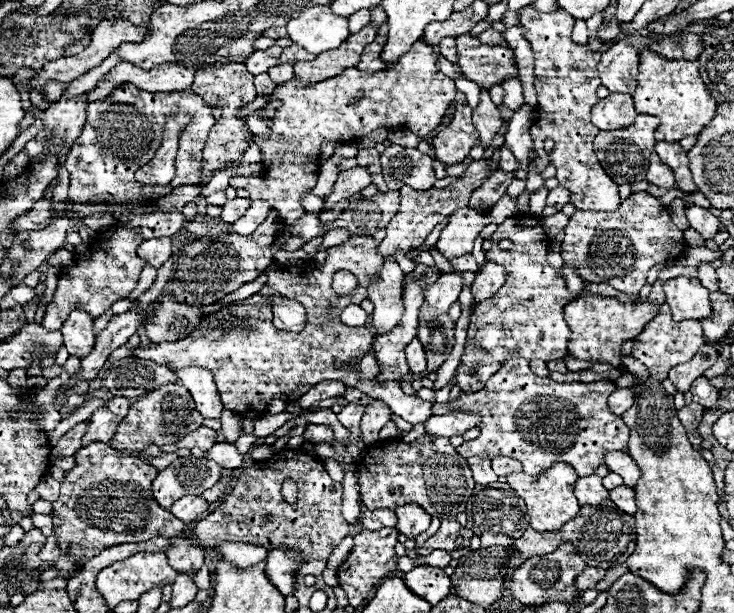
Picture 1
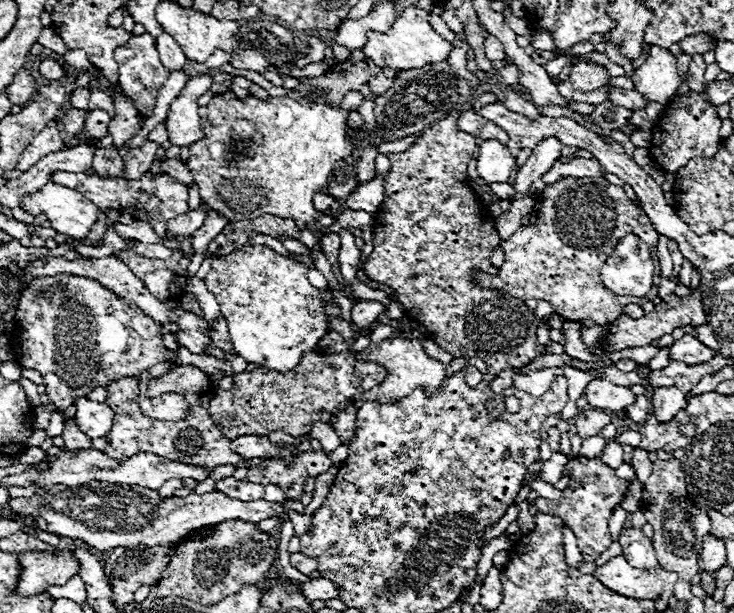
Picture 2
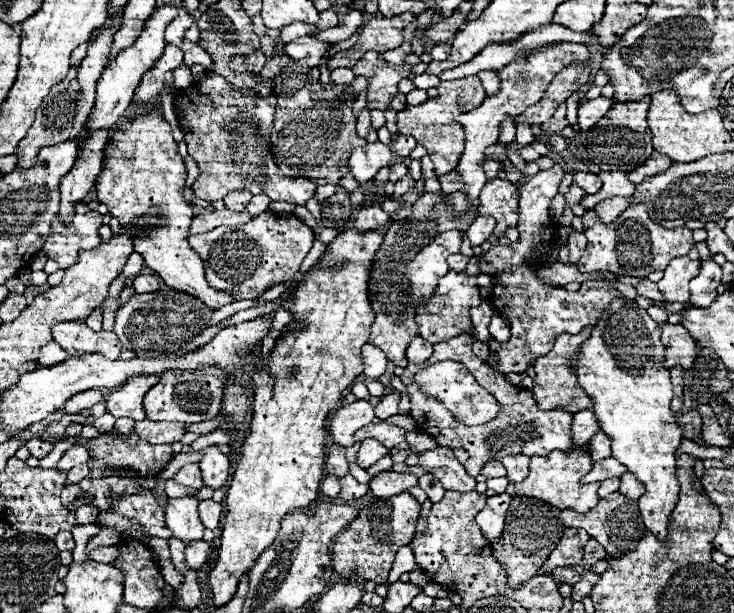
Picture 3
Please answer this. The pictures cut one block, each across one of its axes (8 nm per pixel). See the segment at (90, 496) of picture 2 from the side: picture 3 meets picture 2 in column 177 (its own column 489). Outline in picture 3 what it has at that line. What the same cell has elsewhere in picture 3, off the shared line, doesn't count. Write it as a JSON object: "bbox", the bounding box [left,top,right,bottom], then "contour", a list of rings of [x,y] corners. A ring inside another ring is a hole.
{"bbox":[476,492,512,542],"contour":[[[506,492],[490,496],[486,502],[486,508],[476,516],[476,524],[480,526],[486,540],[496,542],[502,536],[504,520],[506,520],[506,512],[510,508],[510,502],[512,502],[512,496]]]}

